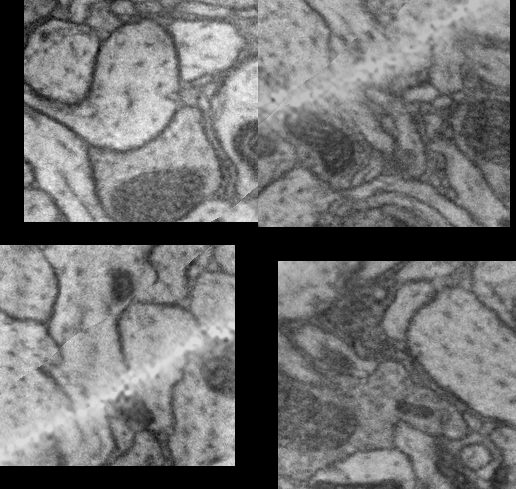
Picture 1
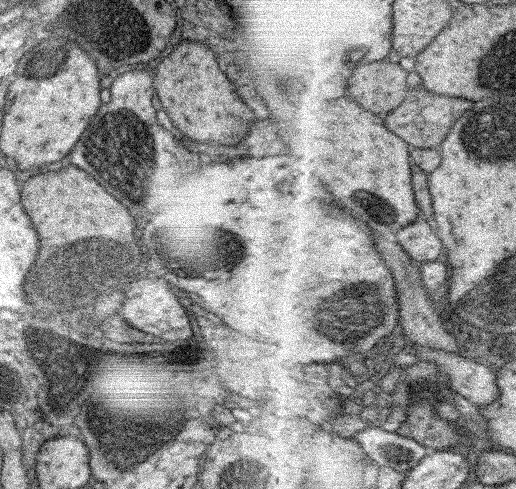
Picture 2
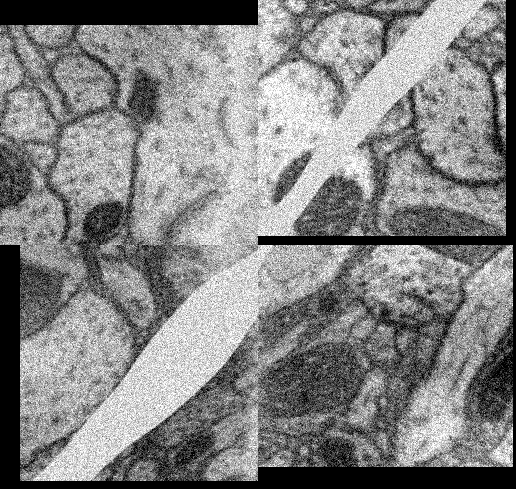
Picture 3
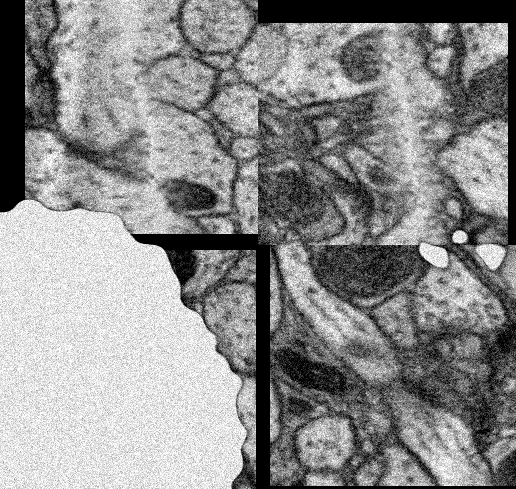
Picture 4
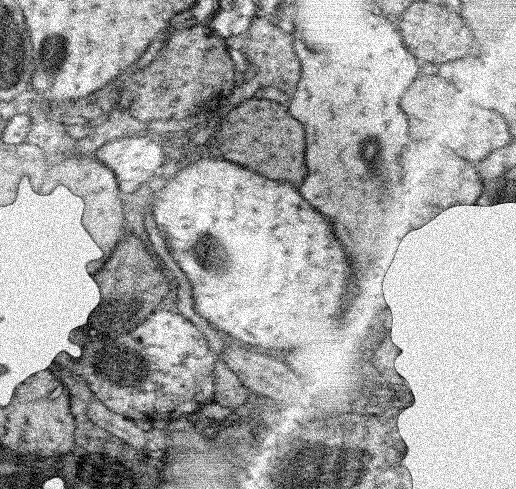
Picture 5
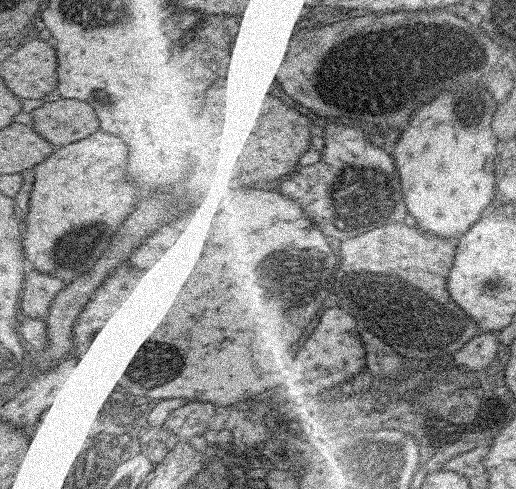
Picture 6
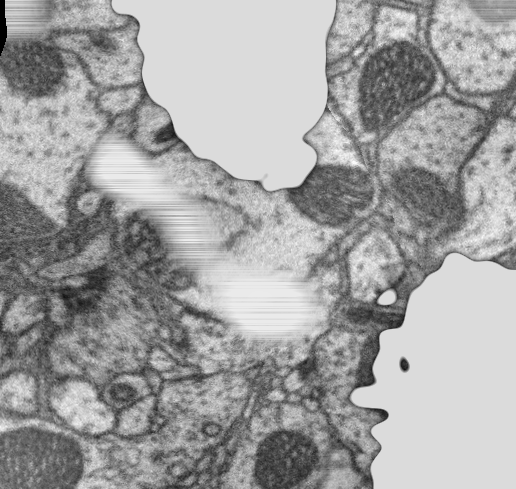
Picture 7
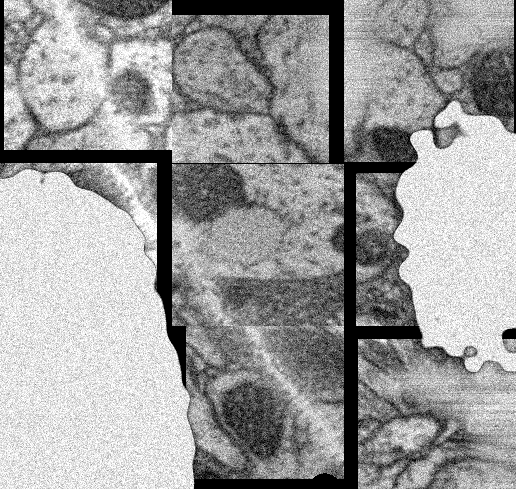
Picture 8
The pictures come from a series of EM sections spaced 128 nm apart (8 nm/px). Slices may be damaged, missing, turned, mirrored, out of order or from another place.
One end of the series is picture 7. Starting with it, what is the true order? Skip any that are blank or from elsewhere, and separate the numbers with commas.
7, 2, 6, 4, 8, 3, 1, 5

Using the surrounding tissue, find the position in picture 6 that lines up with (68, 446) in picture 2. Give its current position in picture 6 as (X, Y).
(434, 474)

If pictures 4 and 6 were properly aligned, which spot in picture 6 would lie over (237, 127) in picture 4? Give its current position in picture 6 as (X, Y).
(13, 164)

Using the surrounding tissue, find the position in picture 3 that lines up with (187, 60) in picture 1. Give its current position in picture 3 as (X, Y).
(409, 99)

